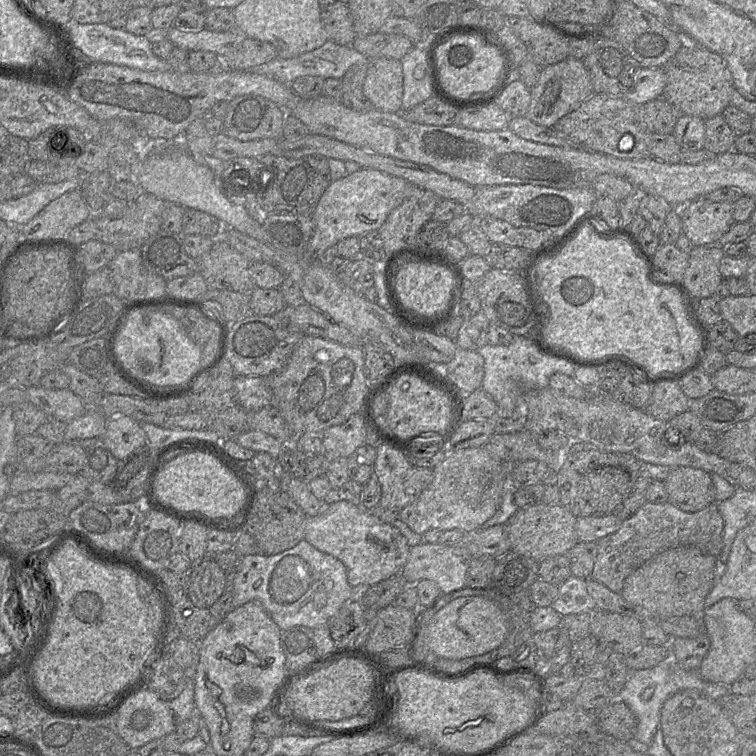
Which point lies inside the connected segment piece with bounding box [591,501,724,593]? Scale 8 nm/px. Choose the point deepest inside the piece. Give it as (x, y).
(655, 527)

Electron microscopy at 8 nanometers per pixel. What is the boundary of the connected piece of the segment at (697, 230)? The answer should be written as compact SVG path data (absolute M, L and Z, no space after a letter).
M699 198L680 210L681 231L694 247L719 244L734 223L731 203Z

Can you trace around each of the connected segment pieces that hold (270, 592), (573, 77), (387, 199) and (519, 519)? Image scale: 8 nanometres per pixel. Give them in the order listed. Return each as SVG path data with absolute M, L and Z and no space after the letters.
M303 539L295 547L275 555L257 553L243 556L233 582L232 608L249 601L258 602L281 630L294 626L315 629L318 626L326 625L340 607L354 596L358 596L358 591L348 583L344 564L335 557L316 549Z
M568 56L558 63L542 67L538 81L530 93L531 102L525 117L540 126L553 128L559 119L575 110L594 92L582 60Z
M361 168L332 181L312 213L314 234L307 246L306 257L319 260L326 249L341 240L377 231L390 212L411 196L412 186L415 185L402 178L372 168Z
M538 502L518 508L504 524L511 550L535 561L566 554L579 542L576 533L577 517L560 503Z

